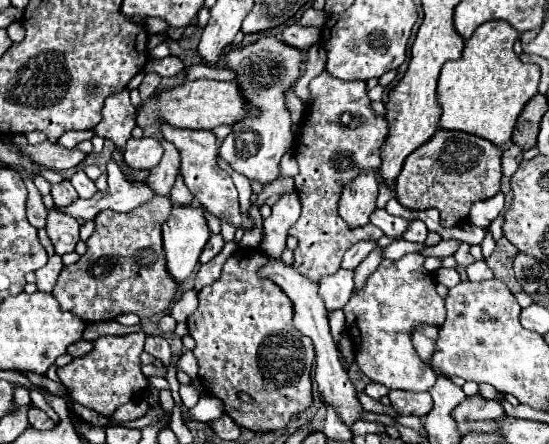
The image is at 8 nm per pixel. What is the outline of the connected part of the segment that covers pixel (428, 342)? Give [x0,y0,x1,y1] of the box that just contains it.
[412,326,444,376]

